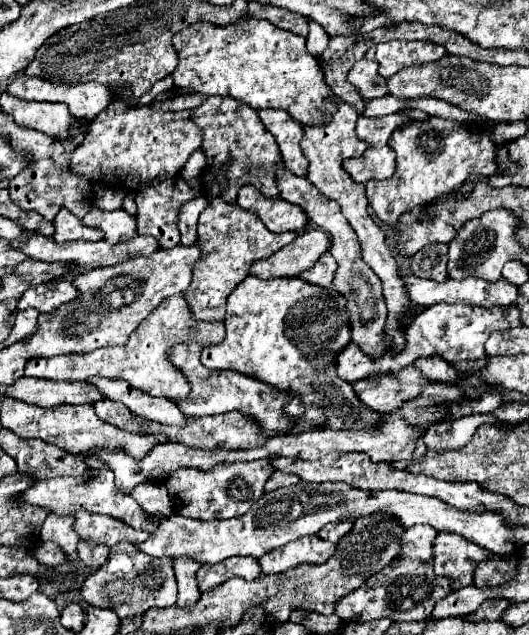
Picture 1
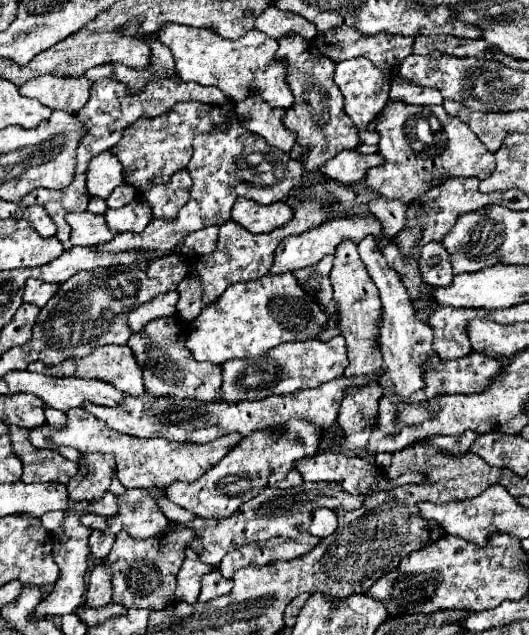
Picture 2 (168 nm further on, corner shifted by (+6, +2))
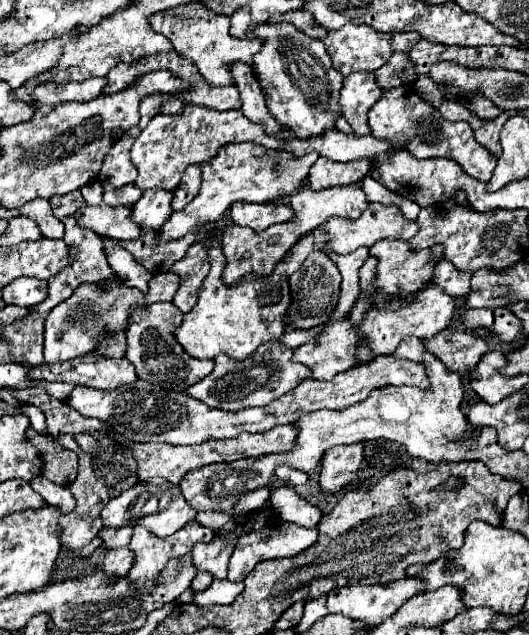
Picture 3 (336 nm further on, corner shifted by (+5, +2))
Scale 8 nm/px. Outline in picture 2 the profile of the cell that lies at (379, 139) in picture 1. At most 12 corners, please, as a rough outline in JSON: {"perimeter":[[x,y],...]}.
{"perimeter":[[340,152],[322,172],[342,184],[354,184],[364,172],[382,166],[380,154]]}

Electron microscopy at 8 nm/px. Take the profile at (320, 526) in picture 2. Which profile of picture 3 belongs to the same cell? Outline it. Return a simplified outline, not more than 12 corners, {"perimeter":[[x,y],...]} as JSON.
{"perimeter":[[289,486],[269,504],[285,522],[317,528],[321,512]]}

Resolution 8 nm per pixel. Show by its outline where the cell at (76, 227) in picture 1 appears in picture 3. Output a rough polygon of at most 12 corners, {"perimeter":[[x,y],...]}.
{"perimeter":[[83,206],[77,224],[115,240],[143,230],[131,206]]}

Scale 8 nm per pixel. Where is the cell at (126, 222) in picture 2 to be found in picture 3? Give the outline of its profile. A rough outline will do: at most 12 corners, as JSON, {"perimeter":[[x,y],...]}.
{"perimeter":[[145,190],[133,206],[143,228],[161,228],[173,214],[173,192]]}

